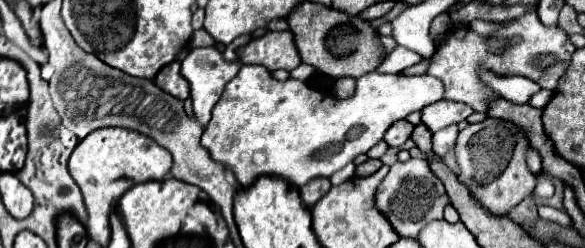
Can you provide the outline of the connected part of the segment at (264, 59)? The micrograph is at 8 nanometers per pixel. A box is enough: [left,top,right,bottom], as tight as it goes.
[238,30,302,72]

